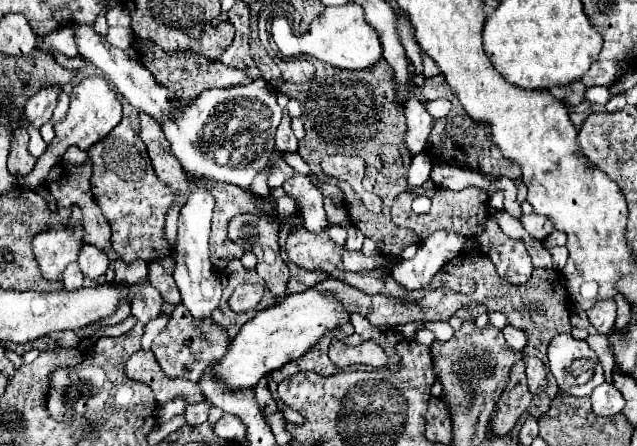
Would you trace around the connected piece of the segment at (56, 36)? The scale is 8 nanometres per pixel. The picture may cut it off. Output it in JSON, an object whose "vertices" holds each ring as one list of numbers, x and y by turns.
{"vertices":[[62,26,62,28,54,30,50,36,38,37,36,47,46,52,60,50,60,52,64,52,70,58,78,56,78,48,76,48,76,40,74,40,74,30,70,26]]}

